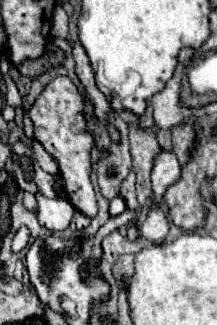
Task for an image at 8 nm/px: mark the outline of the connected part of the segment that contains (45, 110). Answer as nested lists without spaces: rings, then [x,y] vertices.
[[[55,77],[35,99],[29,109],[31,121],[35,125],[35,139],[47,149],[47,153],[57,161],[61,177],[65,181],[65,191],[73,207],[77,207],[87,217],[93,217],[93,185],[91,185],[91,147],[93,137],[85,129],[85,115],[83,115],[85,97],[75,87],[69,77]]]

